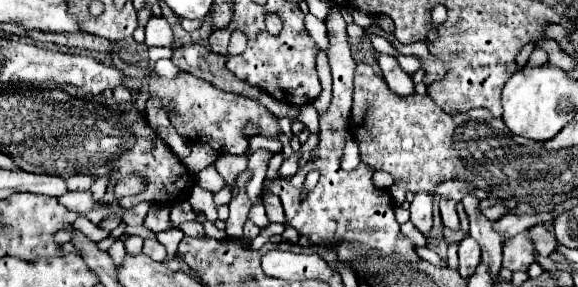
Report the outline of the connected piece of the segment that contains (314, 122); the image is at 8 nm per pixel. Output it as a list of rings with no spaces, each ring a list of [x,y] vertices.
[[[312,104],[302,106],[297,120],[302,122],[314,134],[319,134],[319,115]]]

